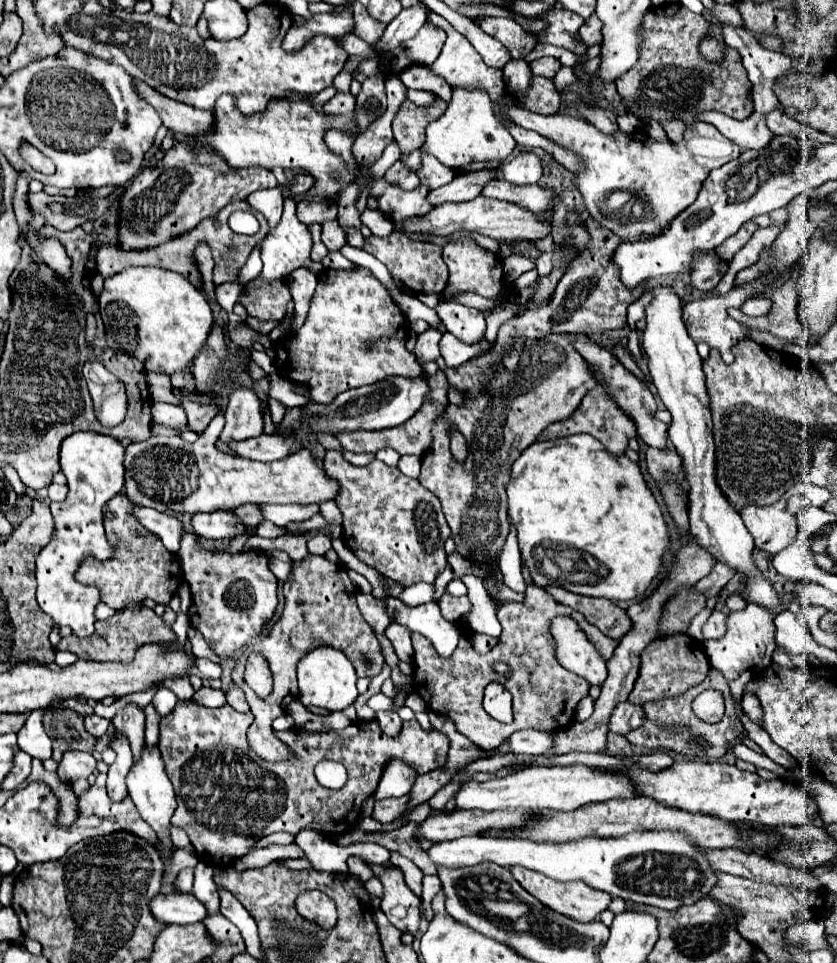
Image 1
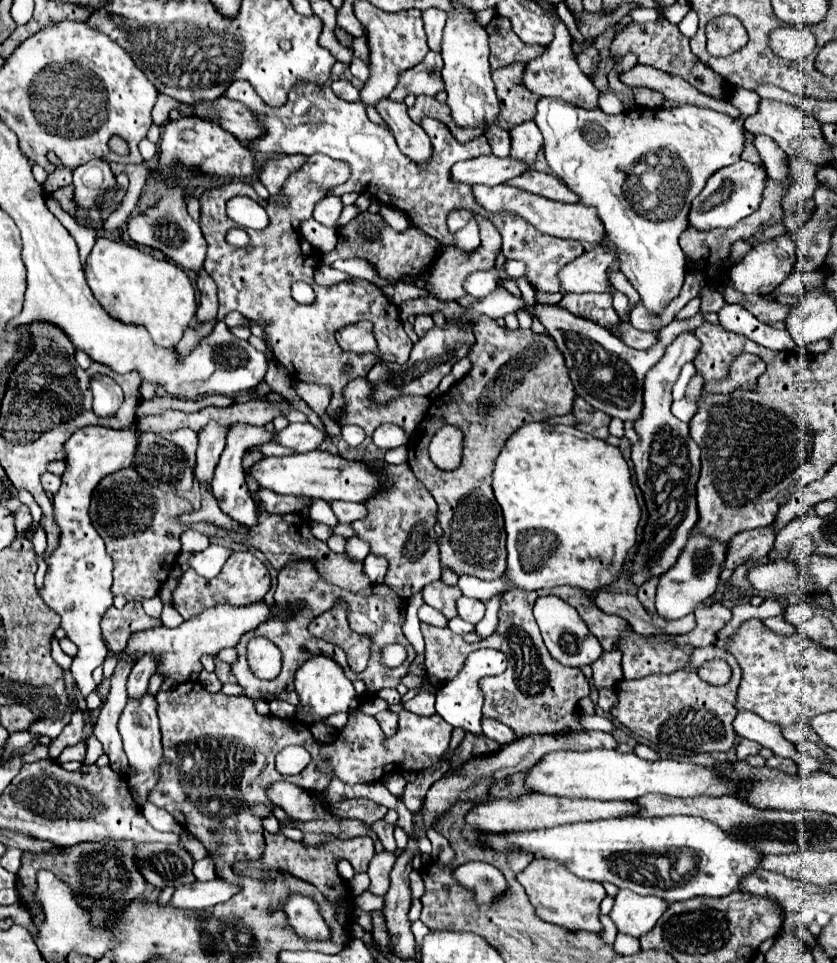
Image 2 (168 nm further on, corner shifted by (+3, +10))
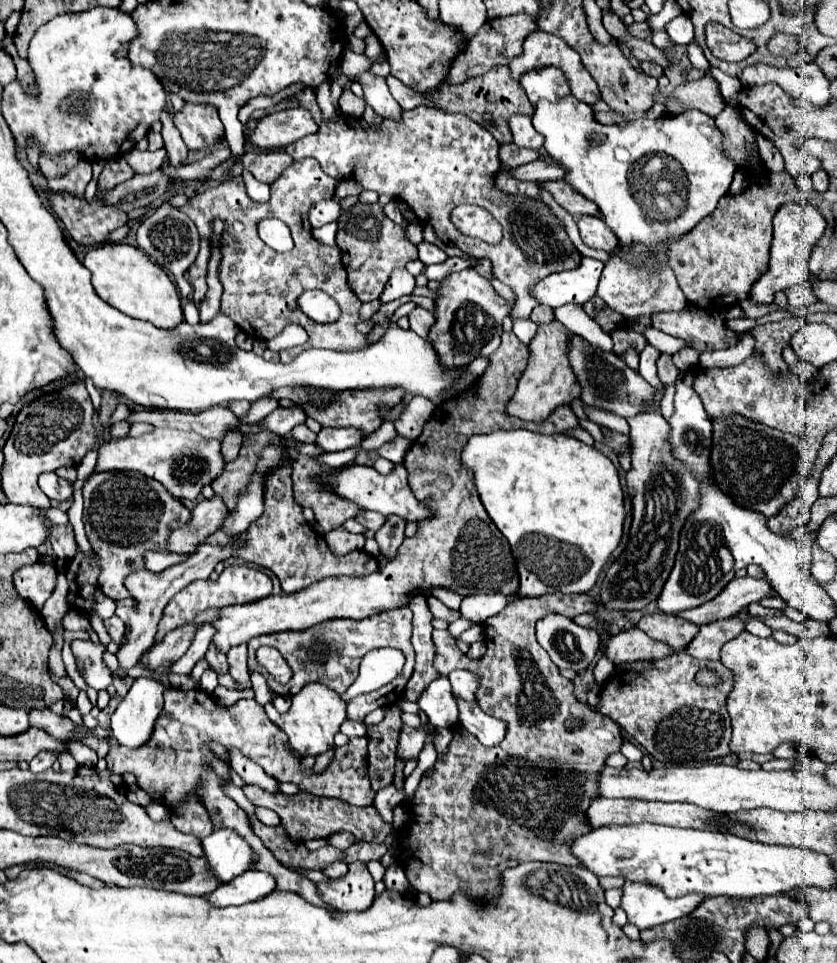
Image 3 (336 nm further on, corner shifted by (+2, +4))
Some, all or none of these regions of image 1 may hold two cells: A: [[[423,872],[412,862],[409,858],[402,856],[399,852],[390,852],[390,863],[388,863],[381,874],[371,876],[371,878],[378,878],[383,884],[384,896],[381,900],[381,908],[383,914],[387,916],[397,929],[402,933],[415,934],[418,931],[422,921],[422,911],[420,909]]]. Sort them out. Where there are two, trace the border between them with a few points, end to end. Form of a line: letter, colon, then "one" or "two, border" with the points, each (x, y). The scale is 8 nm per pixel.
A: two, border (389, 863), (394, 864), (402, 871), (404, 883), (420, 899)

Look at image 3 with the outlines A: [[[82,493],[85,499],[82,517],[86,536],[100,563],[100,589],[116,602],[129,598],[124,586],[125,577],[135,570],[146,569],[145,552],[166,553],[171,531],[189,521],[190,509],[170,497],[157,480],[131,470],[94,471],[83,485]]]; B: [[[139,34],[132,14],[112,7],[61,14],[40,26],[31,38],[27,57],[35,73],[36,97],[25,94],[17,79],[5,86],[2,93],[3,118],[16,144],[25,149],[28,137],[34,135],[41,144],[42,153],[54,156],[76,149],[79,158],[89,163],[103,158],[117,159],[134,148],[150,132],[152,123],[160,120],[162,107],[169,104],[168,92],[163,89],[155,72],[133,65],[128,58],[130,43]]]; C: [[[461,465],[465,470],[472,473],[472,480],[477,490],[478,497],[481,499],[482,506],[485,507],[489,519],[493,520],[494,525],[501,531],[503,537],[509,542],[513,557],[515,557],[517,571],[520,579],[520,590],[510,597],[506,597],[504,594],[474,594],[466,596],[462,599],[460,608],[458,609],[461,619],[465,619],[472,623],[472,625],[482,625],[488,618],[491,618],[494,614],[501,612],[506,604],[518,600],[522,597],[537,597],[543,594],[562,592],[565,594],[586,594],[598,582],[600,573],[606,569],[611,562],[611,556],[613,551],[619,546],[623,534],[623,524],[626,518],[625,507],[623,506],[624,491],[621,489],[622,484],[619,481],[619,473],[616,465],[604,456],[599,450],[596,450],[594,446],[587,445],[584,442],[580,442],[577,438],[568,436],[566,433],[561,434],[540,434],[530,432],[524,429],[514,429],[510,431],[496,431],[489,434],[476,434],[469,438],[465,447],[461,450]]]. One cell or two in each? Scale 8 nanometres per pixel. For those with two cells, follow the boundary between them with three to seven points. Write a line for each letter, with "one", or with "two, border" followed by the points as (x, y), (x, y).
A: one
B: one
C: one

